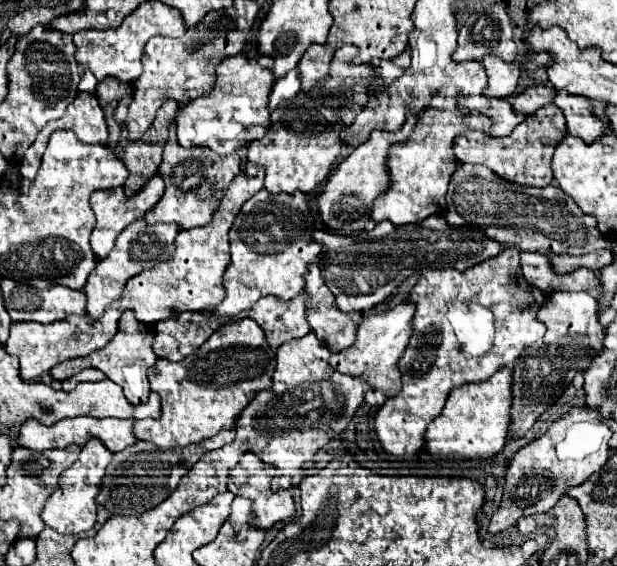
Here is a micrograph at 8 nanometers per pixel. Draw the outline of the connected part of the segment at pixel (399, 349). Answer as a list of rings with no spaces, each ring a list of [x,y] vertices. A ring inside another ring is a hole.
[[[407,299],[381,313],[365,315],[357,329],[357,341],[351,347],[335,353],[329,359],[329,363],[341,373],[363,377],[365,381],[369,381],[369,385],[373,389],[383,389],[387,397],[393,397],[401,389],[401,373],[399,373],[397,361],[403,355],[403,351],[407,349],[407,343],[411,339],[413,315],[415,315],[415,303],[411,303]]]

